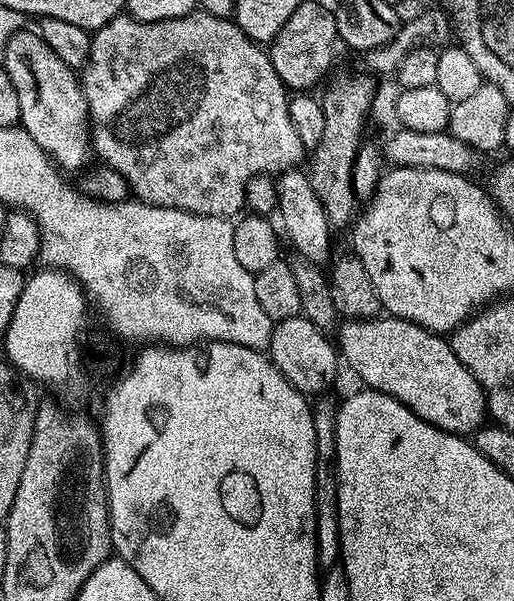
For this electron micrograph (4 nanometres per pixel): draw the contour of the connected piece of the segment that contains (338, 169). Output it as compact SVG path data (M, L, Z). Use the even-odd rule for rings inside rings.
M365 71L357 72L342 73L339 77L329 78L330 86L327 87L326 94L321 94L320 97L324 107L324 131L320 143L316 143L308 157L312 191L316 191L316 199L320 201L320 207L324 207L324 215L335 230L344 228L346 224L347 228L356 213L353 163L358 149L364 145L362 128L365 127L366 116L374 105L375 78Z

